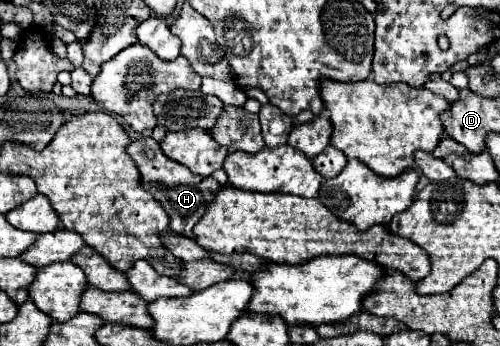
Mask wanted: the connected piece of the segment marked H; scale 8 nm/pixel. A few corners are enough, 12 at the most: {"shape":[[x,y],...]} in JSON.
{"shape":[[157,143],[155,173],[141,185],[193,239],[193,227],[221,185],[167,159]]}

